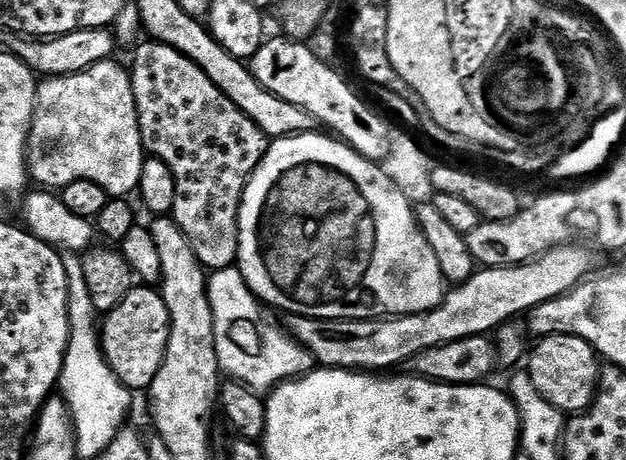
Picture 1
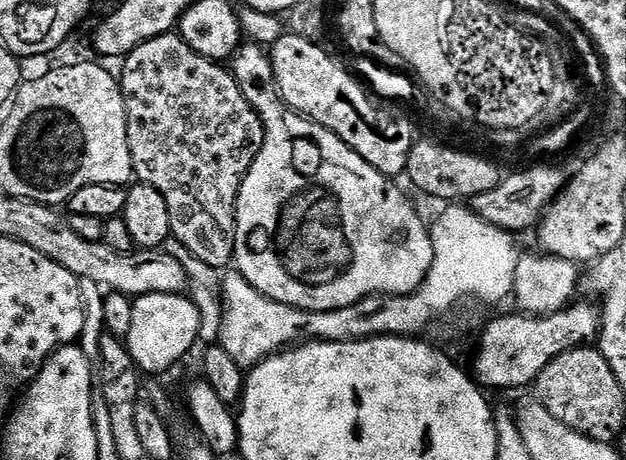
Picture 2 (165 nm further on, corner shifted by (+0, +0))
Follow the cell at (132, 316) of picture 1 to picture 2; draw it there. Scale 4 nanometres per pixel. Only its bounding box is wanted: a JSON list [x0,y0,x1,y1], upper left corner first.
[126,294,199,376]

